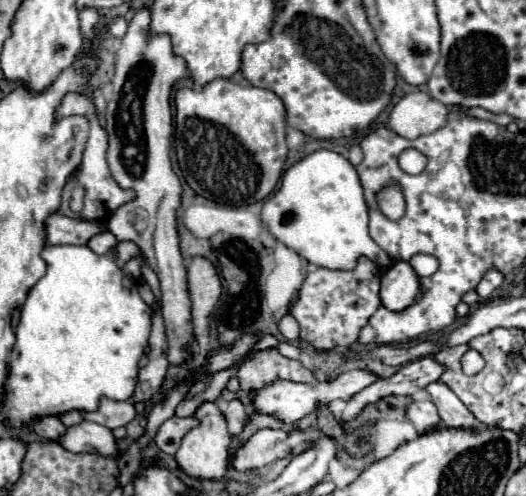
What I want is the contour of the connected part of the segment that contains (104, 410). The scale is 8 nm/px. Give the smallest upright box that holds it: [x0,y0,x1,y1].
[84,399,136,429]

